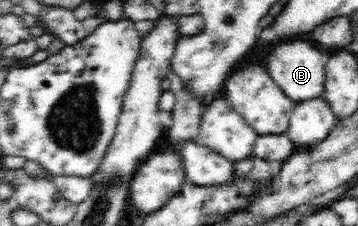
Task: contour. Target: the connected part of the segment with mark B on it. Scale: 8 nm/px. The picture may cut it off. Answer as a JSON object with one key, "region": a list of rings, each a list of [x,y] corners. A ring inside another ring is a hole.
{"region":[[[306,37],[289,41],[287,43],[271,46],[267,57],[264,60],[265,68],[277,86],[287,95],[287,98],[294,103],[305,102],[323,98],[326,82],[326,64],[333,52],[317,49],[313,42]]]}

